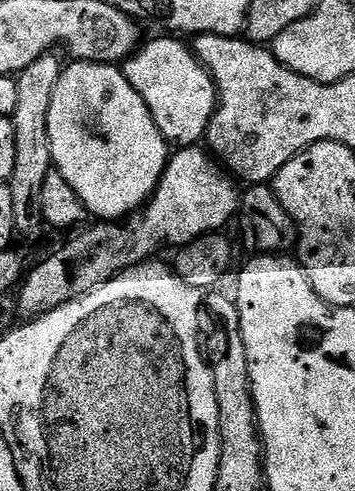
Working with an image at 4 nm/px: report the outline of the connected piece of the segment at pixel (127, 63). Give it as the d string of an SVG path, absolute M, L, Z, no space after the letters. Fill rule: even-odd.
M164 34L161 40L141 43L123 61L122 71L130 86L142 96L168 144L196 146L207 137L208 123L216 112L216 84L191 47L180 40L183 39Z

